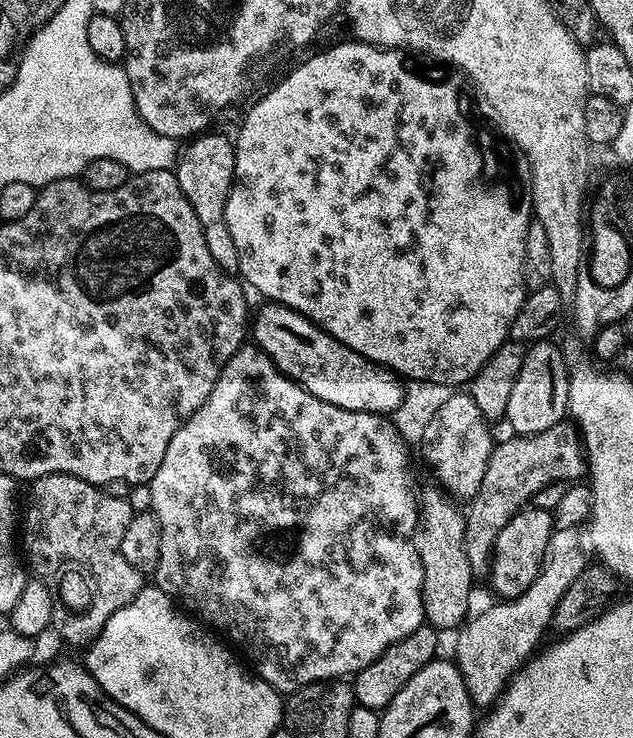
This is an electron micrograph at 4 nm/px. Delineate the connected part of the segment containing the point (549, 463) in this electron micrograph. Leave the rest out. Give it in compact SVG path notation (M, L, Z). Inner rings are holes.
M561 422L550 426L550 430L542 430L533 436L513 435L512 440L504 440L495 445L490 454L490 462L486 466L486 474L482 474L482 486L478 486L478 494L473 496L466 508L464 518L464 545L466 558L470 558L473 573L487 573L492 558L492 547L496 544L498 534L514 518L521 508L525 507L547 484L553 482L576 482L586 472L586 449L582 437L572 422Z

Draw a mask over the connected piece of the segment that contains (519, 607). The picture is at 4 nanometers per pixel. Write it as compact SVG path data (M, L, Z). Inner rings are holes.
M556 528L546 546L544 564L532 585L516 600L496 602L500 604L478 613L477 616L475 613L463 625L459 633L461 636L456 640L454 663L462 674L462 682L473 705L480 700L495 704L508 681L537 651L536 643L543 638L544 631L549 631L554 610L558 602L562 602L562 594L566 594L566 590L574 586L574 578L578 578L578 574L589 567L587 555L589 553L580 528Z

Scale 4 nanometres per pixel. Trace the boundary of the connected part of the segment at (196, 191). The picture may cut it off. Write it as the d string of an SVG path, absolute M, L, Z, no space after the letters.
M208 130L203 134L189 139L183 145L174 171L178 178L178 186L190 202L194 214L204 231L206 246L210 246L210 254L214 262L229 274L239 273L238 249L234 246L234 238L230 238L230 230L226 226L226 202L232 189L232 181L236 179L236 146L231 139L219 136L216 130Z

